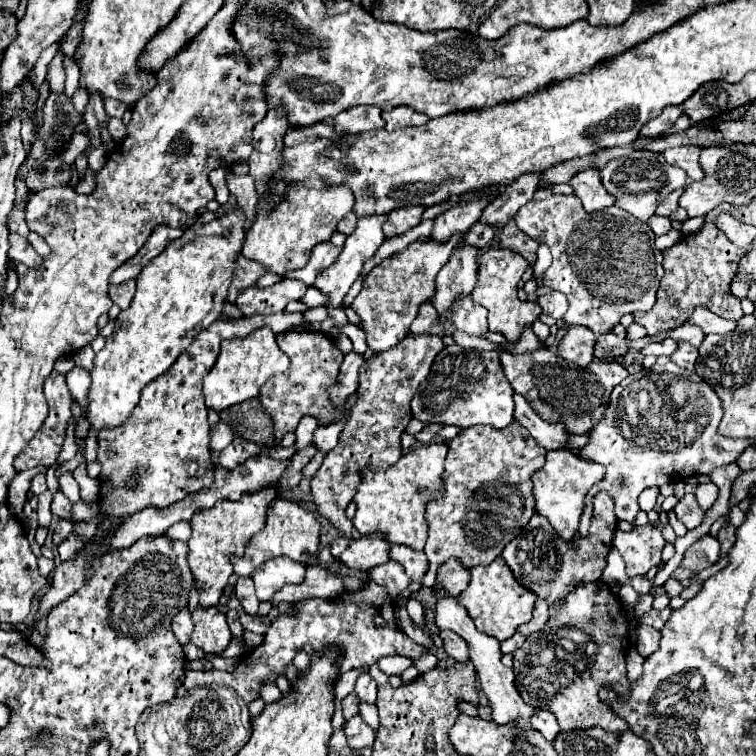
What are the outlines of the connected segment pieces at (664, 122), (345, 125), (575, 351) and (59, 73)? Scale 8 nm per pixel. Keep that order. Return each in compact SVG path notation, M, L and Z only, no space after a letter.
M673 105L665 107L665 109L663 109L663 113L661 113L657 119L653 119L653 121L651 121L651 125L649 125L649 133L657 135L659 131L669 129L669 127L679 119L679 115L681 115L681 113L683 113L683 111L681 111L679 107L673 107Z
M361 105L339 113L333 119L333 127L337 133L363 133L369 129L383 129L385 121L381 121L381 109L371 105Z
M569 327L557 345L557 357L565 359L571 367L585 367L593 361L593 343L597 335L585 327Z
M61 51L55 55L55 59L49 65L49 83L51 91L63 91L65 87L65 69L63 69L63 55Z

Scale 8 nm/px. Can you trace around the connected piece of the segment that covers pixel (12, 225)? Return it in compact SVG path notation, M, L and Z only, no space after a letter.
M17 205L13 207L13 211L7 217L7 225L9 225L9 231L13 231L13 233L19 233L23 237L29 235L29 227L27 227L27 221L25 221L25 213L23 213L23 209L17 209Z

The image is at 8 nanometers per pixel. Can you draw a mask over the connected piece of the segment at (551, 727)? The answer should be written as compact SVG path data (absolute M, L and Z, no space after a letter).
M539 711L535 717L533 717L533 727L547 739L547 741L555 741L557 733L561 733L559 725L557 725L557 719L553 717L553 713L549 711Z

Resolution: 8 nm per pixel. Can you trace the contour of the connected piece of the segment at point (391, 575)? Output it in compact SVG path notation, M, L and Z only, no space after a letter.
M393 561L381 565L381 567L375 567L369 571L371 575L371 581L375 581L377 585L385 587L387 593L391 597L403 597L403 599L409 599L413 593L417 592L421 587L420 582L411 582L401 567L393 565Z

